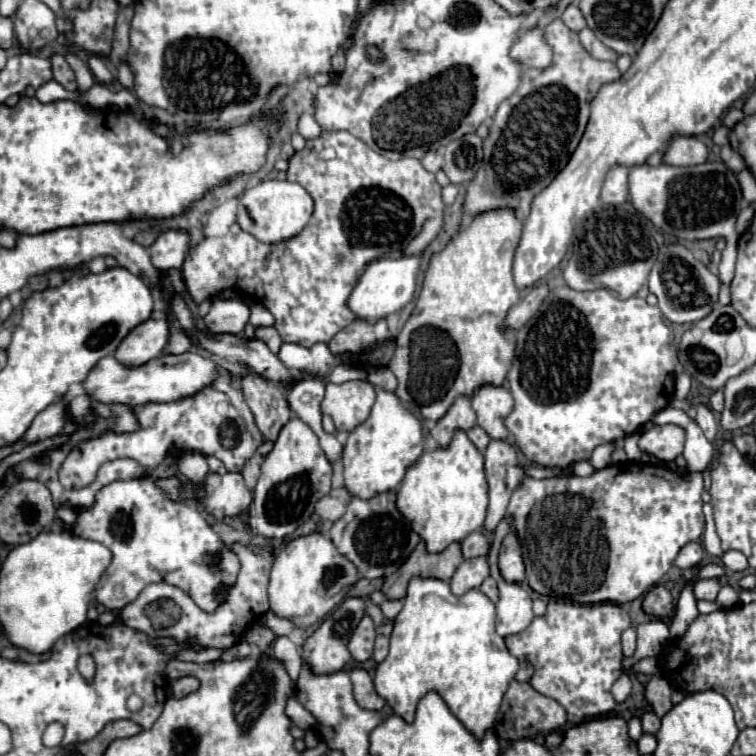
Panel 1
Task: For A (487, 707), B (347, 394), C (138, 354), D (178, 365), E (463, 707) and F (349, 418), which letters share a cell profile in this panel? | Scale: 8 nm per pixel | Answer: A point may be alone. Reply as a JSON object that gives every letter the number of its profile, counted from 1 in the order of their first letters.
{"A":1,"B":2,"C":3,"D":4,"E":1,"F":2}

